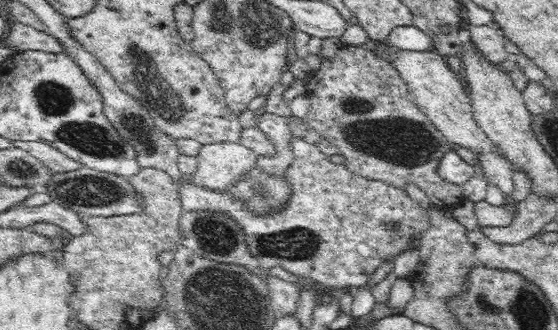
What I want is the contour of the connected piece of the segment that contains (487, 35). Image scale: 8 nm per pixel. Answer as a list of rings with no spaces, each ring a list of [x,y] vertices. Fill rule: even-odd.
[[[467,23],[465,32],[473,40],[475,47],[483,55],[483,58],[492,64],[501,64],[510,59],[510,53],[506,48],[508,40],[502,34],[502,30],[495,24],[475,26]]]

